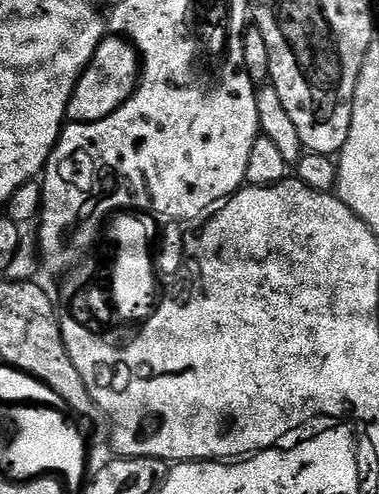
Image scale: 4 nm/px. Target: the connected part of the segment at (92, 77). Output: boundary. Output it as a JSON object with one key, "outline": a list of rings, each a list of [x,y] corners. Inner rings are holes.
{"outline":[[[117,35],[104,37],[69,97],[67,120],[71,124],[87,125],[114,114],[137,89],[140,74],[141,60],[134,46]]]}

